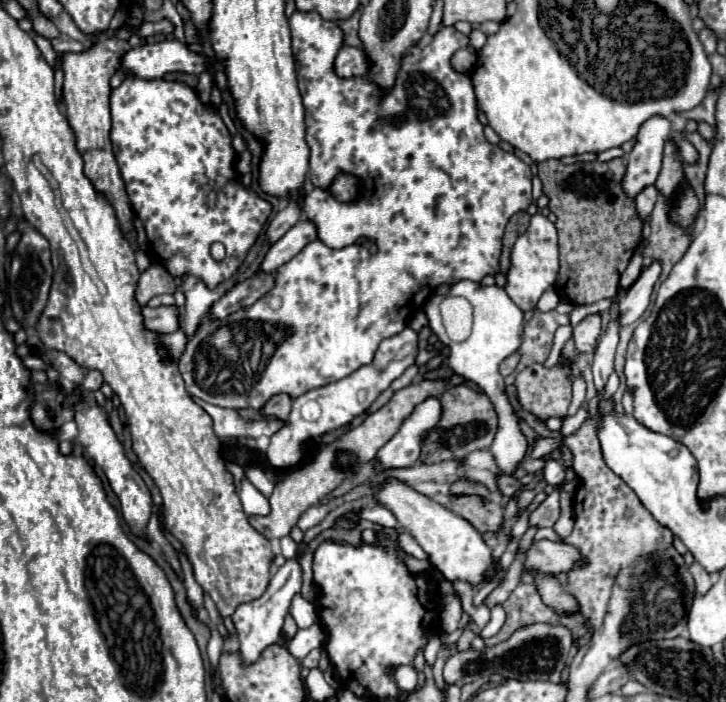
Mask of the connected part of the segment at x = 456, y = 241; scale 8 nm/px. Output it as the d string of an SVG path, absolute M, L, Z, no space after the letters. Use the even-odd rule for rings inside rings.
M295 12L289 18L289 28L291 28L291 38L293 38L293 54L295 54L295 60L297 60L297 66L299 66L297 74L299 74L299 90L301 90L303 106L305 106L307 144L311 148L311 176L309 178L311 178L311 184L315 186L303 200L303 218L315 224L317 236L327 246L321 240L309 242L293 260L283 264L275 272L275 286L265 296L261 296L261 300L257 300L249 308L241 308L239 312L235 312L233 316L229 316L225 320L215 320L215 322L203 324L199 328L199 332L195 332L195 336L187 342L185 352L181 354L181 358L177 362L179 372L181 372L183 380L185 380L185 390L193 398L201 398L201 400L205 400L209 404L215 404L215 406L221 406L221 408L233 408L233 410L245 410L245 408L259 410L269 398L273 398L277 394L287 394L287 396L291 396L291 400L295 400L297 396L305 394L307 390L321 388L321 386L327 386L331 382L337 382L337 380L353 374L361 366L371 364L381 340L401 332L407 326L409 314L415 312L417 307L423 306L420 304L424 304L429 299L428 297L435 292L437 286L455 284L459 280L479 282L487 274L497 274L499 272L499 256L501 256L501 238L503 238L505 226L507 226L507 222L509 222L509 218L513 214L517 214L519 210L527 210L529 204L533 202L529 164L525 164L515 154L503 152L499 146L493 146L493 144L489 144L485 140L483 124L477 120L477 100L475 100L473 84L471 84L467 74L461 74L451 66L451 58L453 58L455 50L467 46L469 36L457 32L455 28L441 28L433 36L433 42L429 42L427 46L423 46L419 50L407 52L403 56L401 68L397 72L397 80L395 80L393 88L389 92L383 92L383 88L379 84L371 82L365 76L339 78L333 72L333 60L335 60L335 56L341 50L343 40L345 40L345 34L343 34L343 30L339 28L337 22L323 20L317 12ZM359 172L371 172L371 174L367 174L367 180L371 180L371 184L365 186L365 188L371 188L371 192L375 194L375 202L359 203L359 200L357 200L357 202L347 202L345 204L345 202L339 202L333 194L325 192L325 190L331 188L337 174L351 174L351 176L359 178ZM361 237L376 241L377 254L371 254L365 246L355 244L357 238ZM219 332L227 332L227 340L229 340L227 346L223 346L221 340L217 340Z

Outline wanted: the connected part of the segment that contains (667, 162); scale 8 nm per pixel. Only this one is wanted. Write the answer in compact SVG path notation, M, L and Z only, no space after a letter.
M669 140L665 144L665 158L663 158L663 168L661 168L661 174L655 182L657 190L667 196L667 198L673 198L679 184L683 182L683 168L681 168L681 162L679 158L675 156L677 154L677 148L675 144Z

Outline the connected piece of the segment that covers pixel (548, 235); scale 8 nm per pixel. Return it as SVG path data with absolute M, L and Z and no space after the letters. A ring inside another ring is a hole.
M535 214L531 218L529 228L515 240L513 252L511 252L511 268L506 274L508 281L508 289L506 292L523 310L535 310L537 300L541 298L541 294L549 288L553 288L553 280L557 278L557 268L559 268L559 250L557 250L557 242L555 242L555 250L539 250L539 248L551 248L551 238L557 238L557 230L555 224L549 222L545 216ZM537 252L539 252L539 266L537 266Z

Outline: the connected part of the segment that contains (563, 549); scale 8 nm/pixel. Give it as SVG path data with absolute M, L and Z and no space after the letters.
M537 540L531 544L531 548L525 552L525 570L541 570L545 574L557 574L557 572L569 572L573 564L581 560L579 552L561 542L551 540Z

